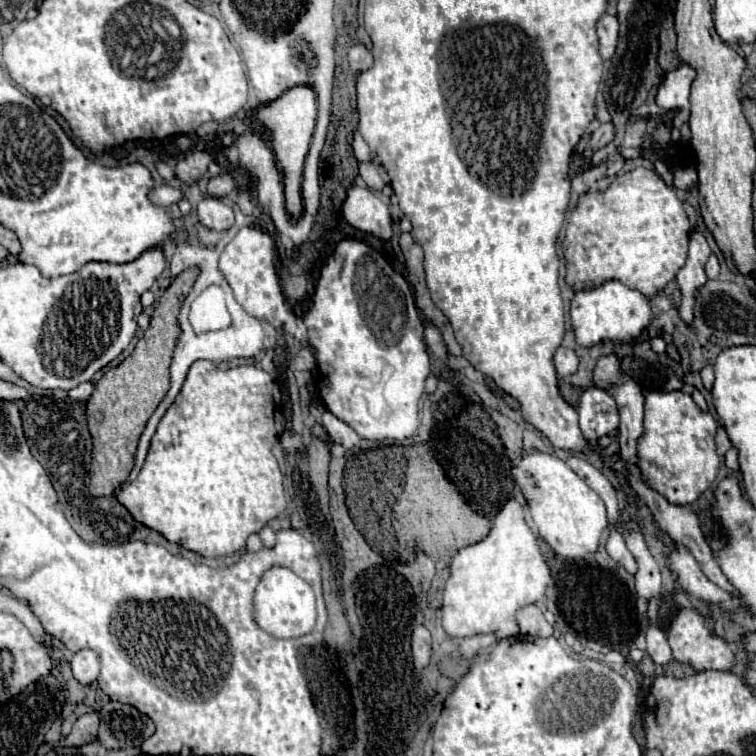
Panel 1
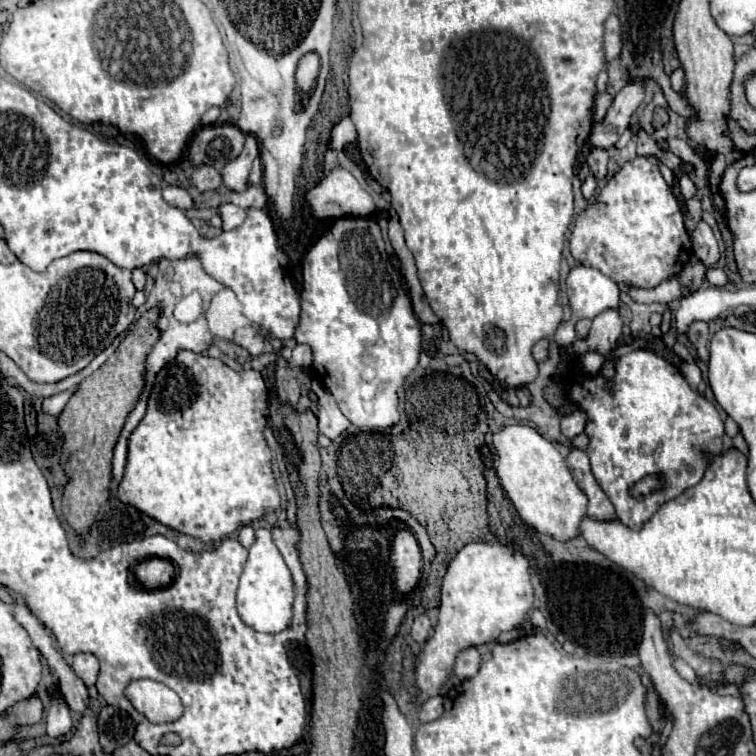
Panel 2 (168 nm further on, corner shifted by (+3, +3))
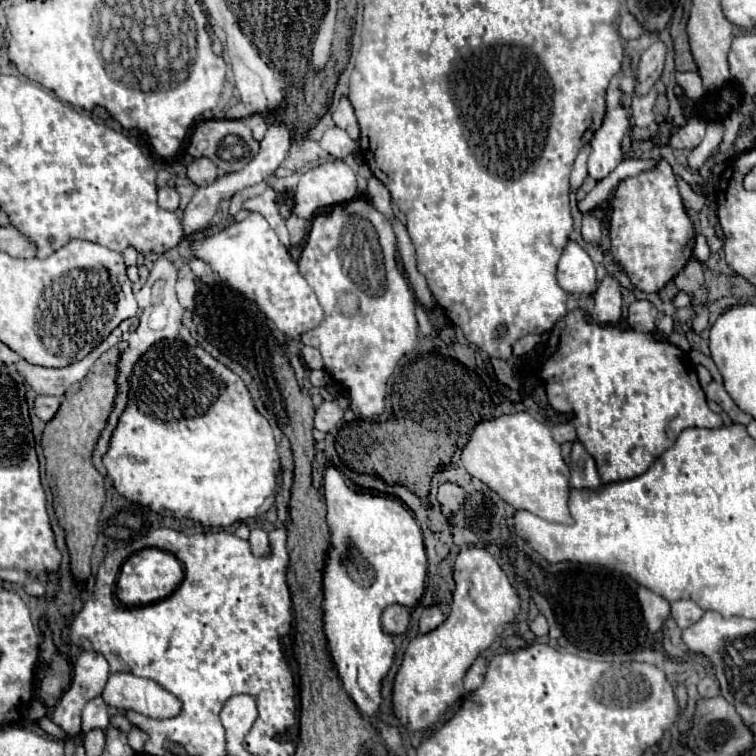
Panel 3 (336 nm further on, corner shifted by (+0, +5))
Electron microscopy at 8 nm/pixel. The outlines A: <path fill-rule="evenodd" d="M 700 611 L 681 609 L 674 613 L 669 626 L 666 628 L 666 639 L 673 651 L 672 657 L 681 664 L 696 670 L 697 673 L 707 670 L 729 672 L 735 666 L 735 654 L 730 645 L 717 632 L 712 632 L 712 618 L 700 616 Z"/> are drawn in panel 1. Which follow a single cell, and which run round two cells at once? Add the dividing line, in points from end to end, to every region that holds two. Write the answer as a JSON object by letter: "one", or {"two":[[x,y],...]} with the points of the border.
{"A":"one"}

